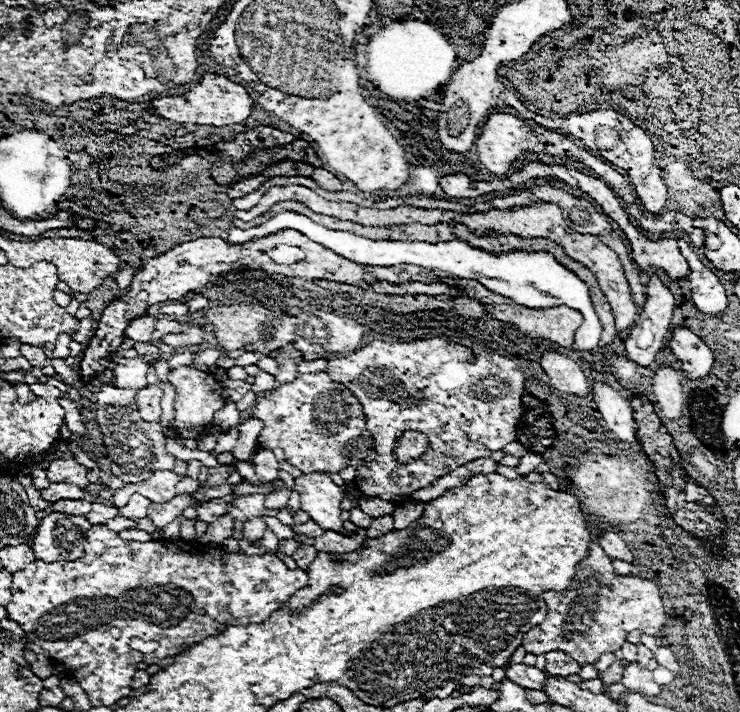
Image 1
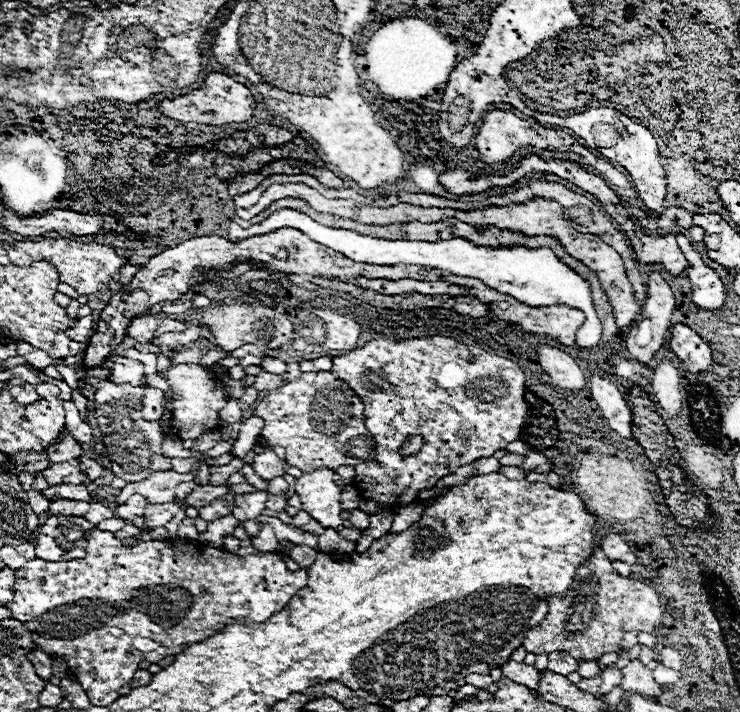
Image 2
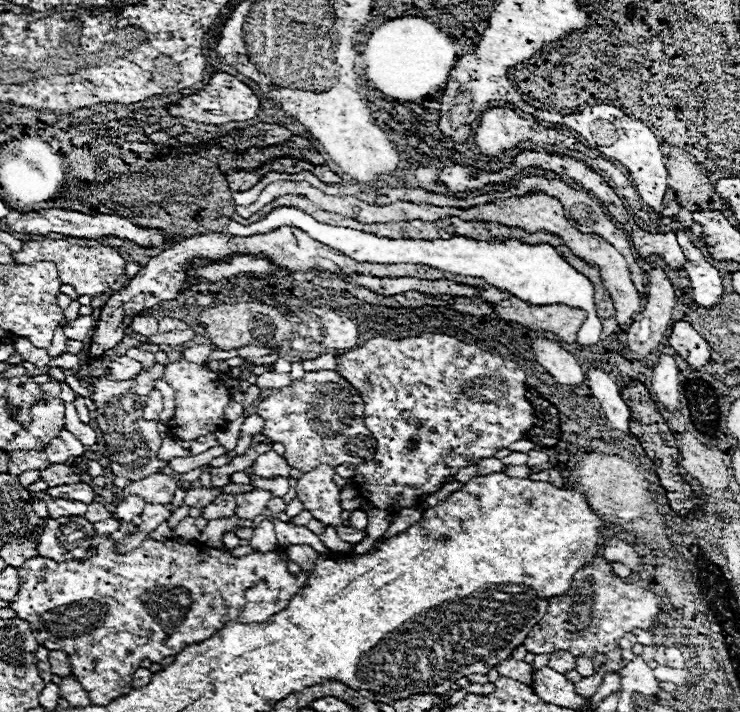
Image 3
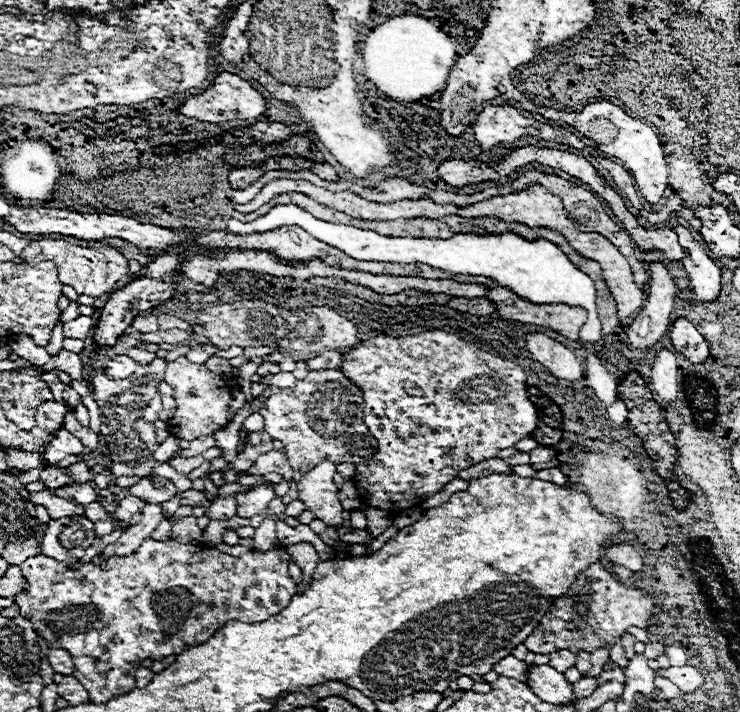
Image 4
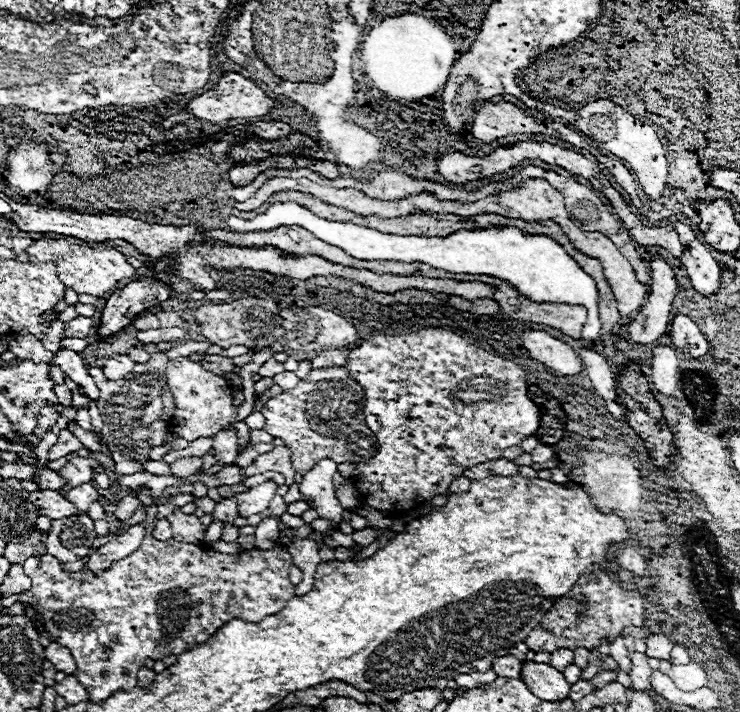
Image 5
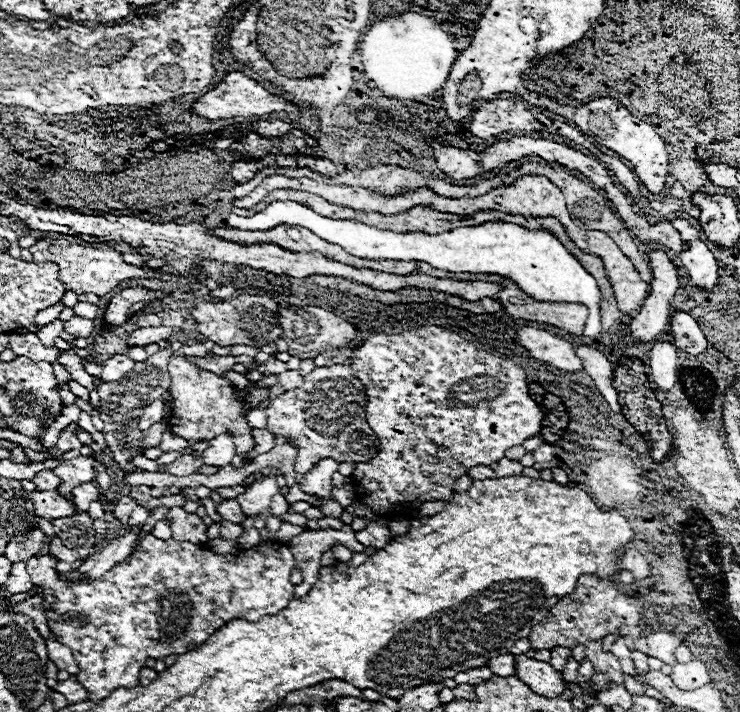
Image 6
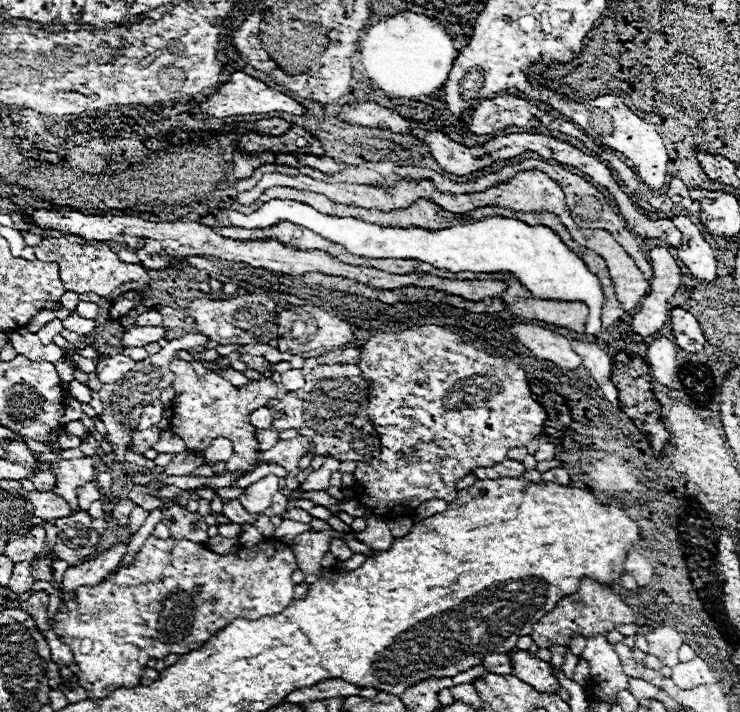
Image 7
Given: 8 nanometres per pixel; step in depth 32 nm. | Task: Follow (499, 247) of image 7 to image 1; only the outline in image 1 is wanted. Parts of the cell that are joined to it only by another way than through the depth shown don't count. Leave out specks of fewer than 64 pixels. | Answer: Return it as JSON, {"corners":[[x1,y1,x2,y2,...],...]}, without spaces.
{"corners":[[284,210,276,216,272,216,268,222,254,226,250,230,240,230,236,226,230,228,230,240,232,244,244,244,244,240,252,240,256,236,268,236,268,232,278,232,280,228,296,228,298,232,304,232,310,240,316,240,318,244,324,244,326,248,332,248,336,254,356,262,356,264,368,264,368,266,398,266,398,264,416,264,424,270,440,270,448,272,450,276,462,276,468,280,480,280,486,288,492,288,492,292,500,292,502,296,508,296,516,300,518,304,524,304,528,308,552,308,552,306,568,306,578,312,582,312,584,322,580,326,580,332,574,334,574,350,594,350,600,342,602,324,596,316,588,284,580,280,572,270,558,264,556,258,546,252,486,252,482,248,474,248,466,244,464,240,450,240,450,242,402,242,402,240,370,240,352,232,344,230,330,230,322,224,316,224,304,214,296,214,290,210]]}

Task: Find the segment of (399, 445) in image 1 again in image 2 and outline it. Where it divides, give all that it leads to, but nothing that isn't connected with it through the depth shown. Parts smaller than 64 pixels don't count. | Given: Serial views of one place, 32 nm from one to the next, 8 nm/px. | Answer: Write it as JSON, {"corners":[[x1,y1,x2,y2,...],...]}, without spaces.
{"corners":[[410,436,400,449,402,456,414,455,420,450,420,444,422,444,422,438,420,436]]}

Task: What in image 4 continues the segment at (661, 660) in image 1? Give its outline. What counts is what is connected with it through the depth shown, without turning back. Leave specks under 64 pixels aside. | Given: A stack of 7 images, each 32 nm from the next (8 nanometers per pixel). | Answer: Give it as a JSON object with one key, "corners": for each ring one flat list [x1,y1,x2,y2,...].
{"corners":[[670,646,668,662,670,662,670,666,684,666,688,662,688,658,680,646]]}

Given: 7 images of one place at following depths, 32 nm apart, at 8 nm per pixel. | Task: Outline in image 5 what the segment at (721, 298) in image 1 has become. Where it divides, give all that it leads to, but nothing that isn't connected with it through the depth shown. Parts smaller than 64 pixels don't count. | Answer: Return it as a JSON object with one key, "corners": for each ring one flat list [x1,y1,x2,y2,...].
{"corners":[[674,222,676,232,680,232,680,242,684,246,684,252,680,256,680,262,684,264,688,278,698,294,712,296,720,288,720,266,712,258,706,244,702,244,696,238,696,230,692,230,684,222]]}

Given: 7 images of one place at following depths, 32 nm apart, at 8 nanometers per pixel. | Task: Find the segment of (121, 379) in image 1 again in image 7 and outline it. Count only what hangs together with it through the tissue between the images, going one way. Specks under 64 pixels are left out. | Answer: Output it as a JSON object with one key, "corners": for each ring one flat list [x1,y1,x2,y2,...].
{"corners":[[114,354,114,356,110,356,110,358,100,366,98,380,100,380,102,384,112,384,112,382,124,378,124,374,126,374,128,370,132,370,134,364,136,364,136,362,134,362,132,358,124,356,124,354]]}

